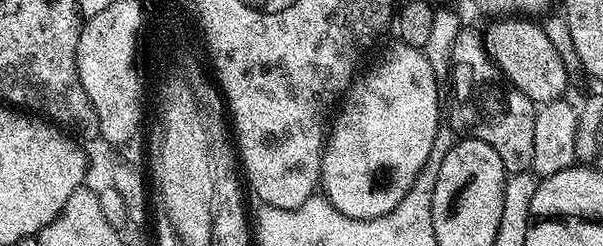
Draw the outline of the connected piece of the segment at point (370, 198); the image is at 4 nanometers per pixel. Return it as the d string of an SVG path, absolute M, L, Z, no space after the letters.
M401 45L395 48L390 59L384 60L375 71L368 72L366 76L363 74L351 86L337 112L338 120L336 115L329 128L322 152L321 190L326 190L323 191L325 198L329 199L337 211L353 219L375 219L396 209L396 205L404 199L404 193L412 187L420 169L426 164L435 137L440 133L440 81L432 73L432 65L428 65L425 54L419 48Z

